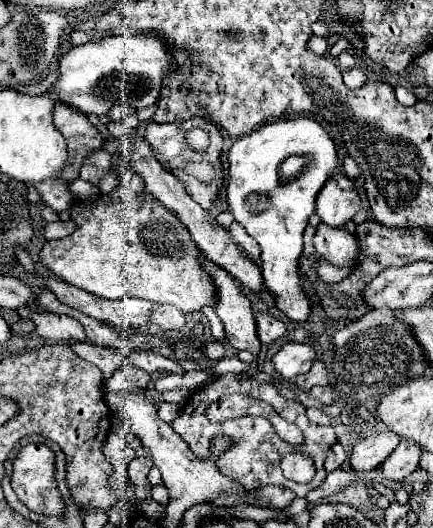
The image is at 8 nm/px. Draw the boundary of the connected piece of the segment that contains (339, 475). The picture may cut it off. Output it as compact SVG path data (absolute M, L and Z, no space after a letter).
M336 469L336 471L332 471L332 473L326 475L324 483L322 483L318 489L314 489L314 491L310 491L310 493L306 495L306 501L308 501L308 503L318 503L318 501L322 501L324 497L330 497L330 495L342 491L342 489L344 489L346 485L350 485L352 481L356 481L356 473L354 473L354 471Z

